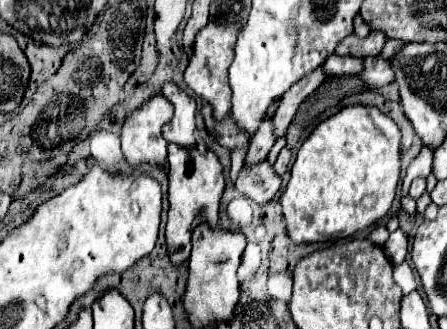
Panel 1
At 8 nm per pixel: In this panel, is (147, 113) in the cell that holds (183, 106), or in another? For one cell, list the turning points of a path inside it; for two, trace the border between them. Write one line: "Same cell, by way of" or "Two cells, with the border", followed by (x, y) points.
Two cells, with the border (161, 93), (163, 93), (164, 98), (167, 98), (172, 103), (174, 109), (173, 120), (168, 125), (165, 125), (162, 130), (162, 136), (168, 144)

